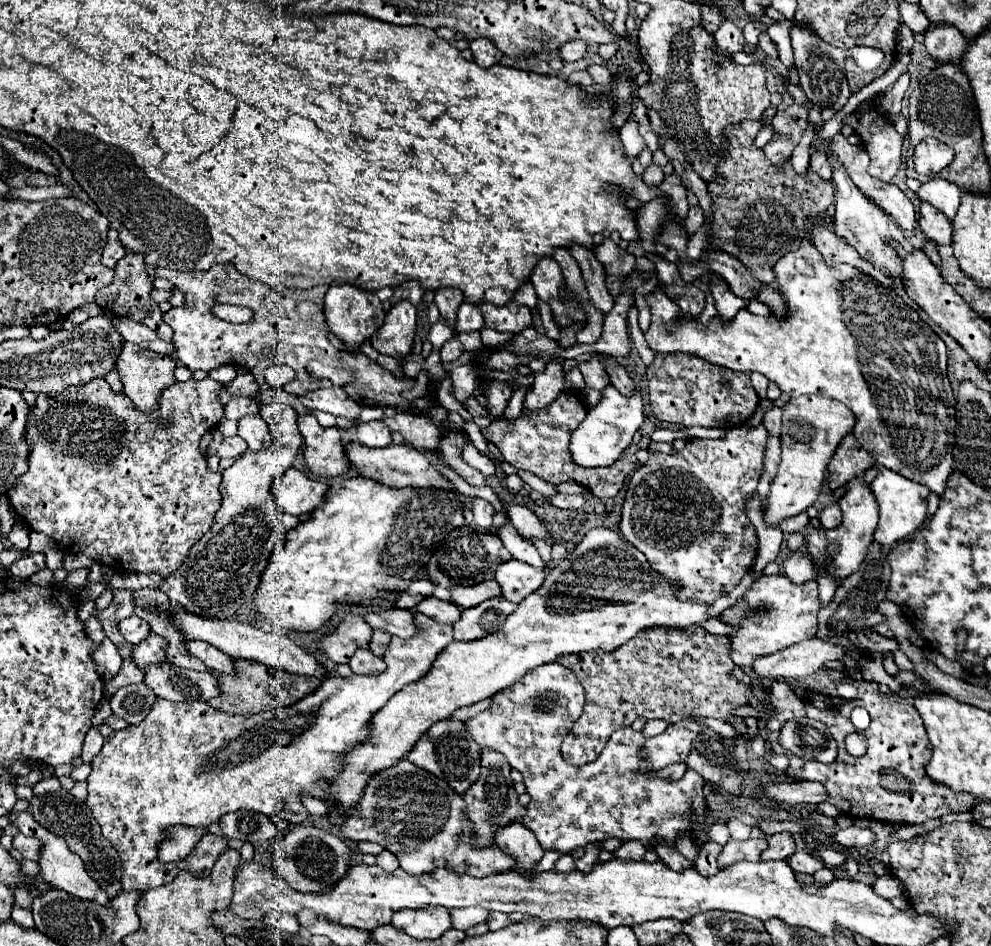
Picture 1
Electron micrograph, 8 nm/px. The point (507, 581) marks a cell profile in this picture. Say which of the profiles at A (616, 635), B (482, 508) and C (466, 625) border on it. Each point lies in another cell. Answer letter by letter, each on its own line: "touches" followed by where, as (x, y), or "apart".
A: touches (535, 590)
B: apart
C: touches (508, 600)

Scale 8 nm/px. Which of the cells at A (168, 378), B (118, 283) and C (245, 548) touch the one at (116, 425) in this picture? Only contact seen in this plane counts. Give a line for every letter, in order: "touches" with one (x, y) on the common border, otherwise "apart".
A: touches (158, 399)
B: apart
C: touches (205, 532)

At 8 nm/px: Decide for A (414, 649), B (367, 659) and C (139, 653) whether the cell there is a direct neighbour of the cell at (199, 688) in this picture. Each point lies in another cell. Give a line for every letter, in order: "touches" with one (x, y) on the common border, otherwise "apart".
A: touches (181, 701)
B: apart
C: touches (153, 662)

